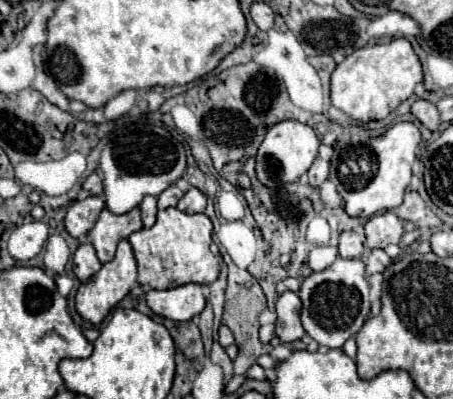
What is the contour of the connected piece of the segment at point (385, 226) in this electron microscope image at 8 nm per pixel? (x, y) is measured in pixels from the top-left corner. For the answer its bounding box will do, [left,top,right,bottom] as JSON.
[365,213,403,249]

